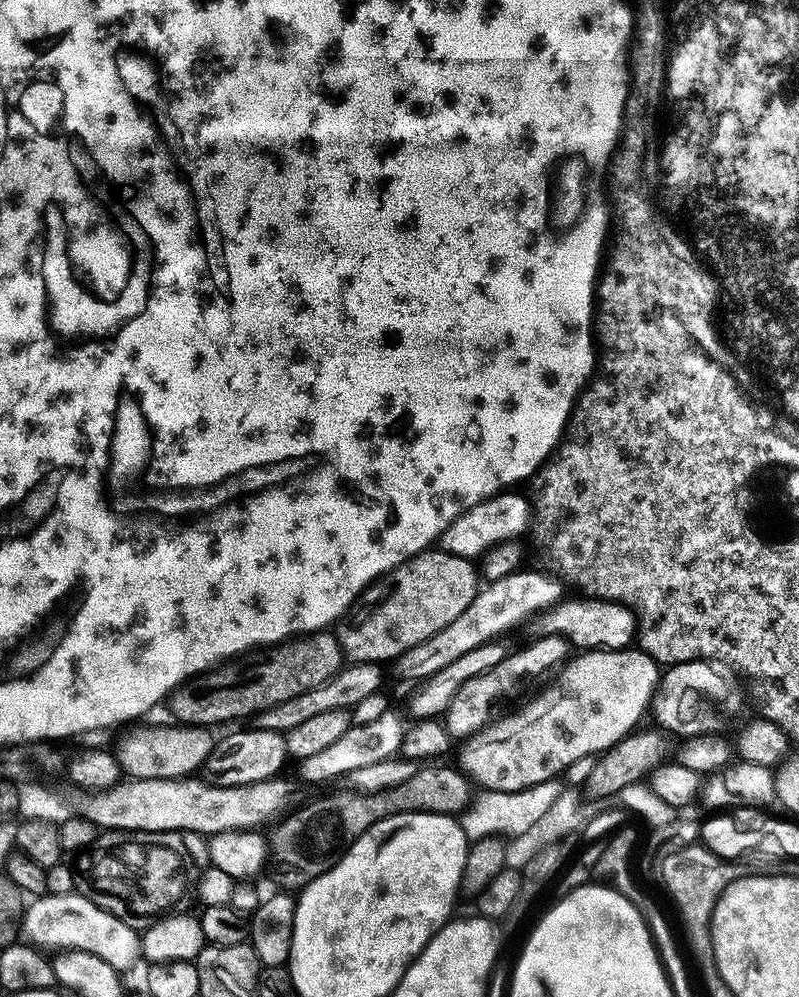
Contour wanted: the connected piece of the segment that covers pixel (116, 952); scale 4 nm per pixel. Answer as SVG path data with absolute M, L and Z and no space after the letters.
M73 890L60 895L37 896L24 909L22 936L27 943L41 949L67 950L69 952L89 952L114 966L125 970L135 960L141 959L138 932L127 920L118 918L90 898Z

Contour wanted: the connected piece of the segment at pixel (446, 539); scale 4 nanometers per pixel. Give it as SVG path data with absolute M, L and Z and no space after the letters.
M505 490L489 500L478 502L470 510L462 513L458 519L449 526L438 541L438 548L441 552L458 554L458 558L466 558L475 561L483 557L484 553L492 548L506 542L507 540L520 540L523 532L533 527L534 508L524 496L519 496L519 491Z

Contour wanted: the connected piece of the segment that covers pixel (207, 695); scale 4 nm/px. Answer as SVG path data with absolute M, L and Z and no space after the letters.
M331 631L310 632L299 638L285 640L267 649L261 660L249 664L228 662L223 666L205 672L181 684L170 697L172 712L182 724L197 726L217 726L227 720L240 720L264 712L267 708L278 706L297 694L306 694L314 686L322 686L334 674L338 674L346 657L340 648L340 640Z

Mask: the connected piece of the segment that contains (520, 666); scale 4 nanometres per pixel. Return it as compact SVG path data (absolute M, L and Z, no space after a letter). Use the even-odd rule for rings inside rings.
M540 634L537 640L529 642L525 648L509 651L498 666L490 666L478 678L470 678L470 682L464 682L458 694L450 698L448 711L443 713L443 720L447 726L448 733L452 735L453 741L460 742L475 732L480 732L496 716L496 711L503 704L516 700L535 680L543 678L547 672L555 673L569 659L570 645L562 636L555 634Z

